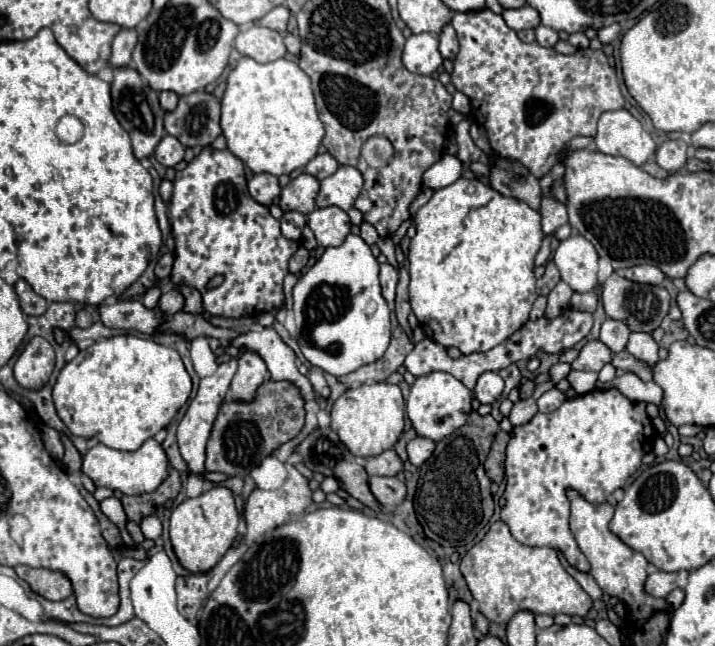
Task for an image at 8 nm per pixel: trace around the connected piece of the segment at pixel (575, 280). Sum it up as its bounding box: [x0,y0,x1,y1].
[553,236,597,292]

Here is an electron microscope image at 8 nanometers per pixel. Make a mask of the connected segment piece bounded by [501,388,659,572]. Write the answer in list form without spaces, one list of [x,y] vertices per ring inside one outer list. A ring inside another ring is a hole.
[[[595,388],[583,396],[565,400],[551,414],[537,412],[527,424],[513,426],[513,436],[507,444],[507,460],[505,460],[507,504],[501,510],[501,520],[509,526],[517,542],[527,546],[549,546],[553,550],[561,550],[571,566],[575,566],[581,572],[589,572],[589,562],[579,550],[569,530],[571,508],[567,490],[575,490],[581,498],[585,498],[591,504],[603,504],[609,494],[625,486],[627,478],[641,466],[641,458],[653,448],[653,442],[659,436],[645,412],[645,406],[647,406],[645,402],[629,400],[617,388],[609,390]]]

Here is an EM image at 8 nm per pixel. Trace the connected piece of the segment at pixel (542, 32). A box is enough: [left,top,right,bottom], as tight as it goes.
[535,26,559,48]

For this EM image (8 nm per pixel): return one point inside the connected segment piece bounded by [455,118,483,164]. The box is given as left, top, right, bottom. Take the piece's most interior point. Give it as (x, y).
(468, 152)

